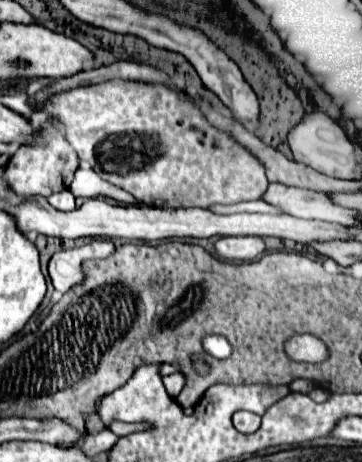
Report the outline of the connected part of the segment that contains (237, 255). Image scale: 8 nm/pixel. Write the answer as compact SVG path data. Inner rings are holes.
M226 236L216 242L216 252L228 262L248 262L266 250L260 236Z

